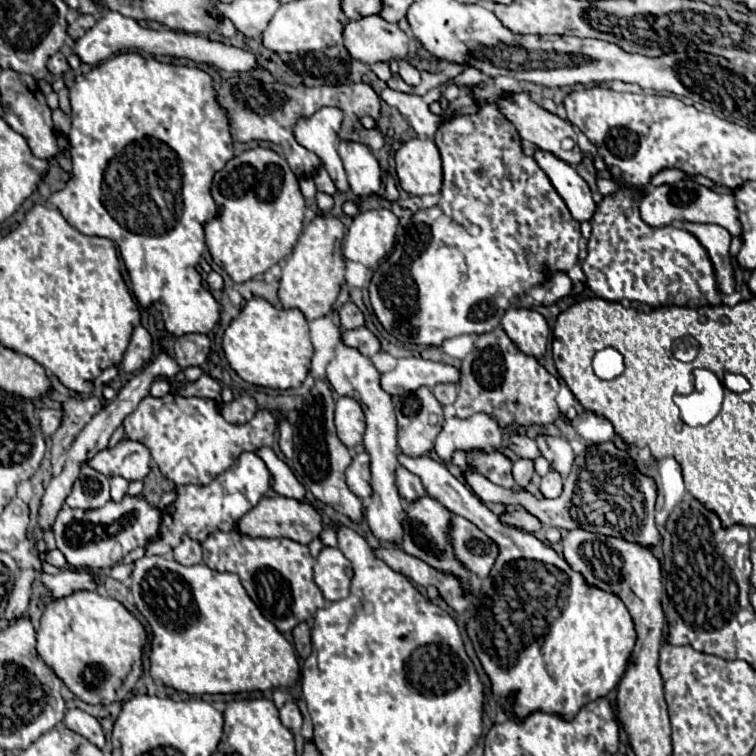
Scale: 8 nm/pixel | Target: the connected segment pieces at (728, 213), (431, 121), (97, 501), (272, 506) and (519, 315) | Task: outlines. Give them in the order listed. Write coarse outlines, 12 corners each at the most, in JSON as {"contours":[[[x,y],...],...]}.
{"contours":[[[693,180],[661,184],[643,196],[649,226],[713,222],[741,234],[731,194]],[[443,86],[425,96],[385,88],[385,102],[431,140],[443,118],[429,110]],[[89,466],[79,470],[65,504],[99,508],[111,500],[109,478]],[[263,498],[239,532],[309,544],[323,532],[311,504]],[[509,308],[501,328],[525,354],[545,352],[549,326],[539,312]]]}

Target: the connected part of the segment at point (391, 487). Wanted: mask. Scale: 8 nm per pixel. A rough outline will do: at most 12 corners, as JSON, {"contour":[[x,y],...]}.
{"contour":[[345,346],[325,368],[331,390],[367,418],[371,504],[365,520],[387,546],[403,542],[395,486],[397,420],[379,370]]}

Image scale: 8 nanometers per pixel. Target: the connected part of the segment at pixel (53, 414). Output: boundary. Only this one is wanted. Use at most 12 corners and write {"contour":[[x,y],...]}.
{"contour":[[39,408],[39,422],[45,436],[61,426],[61,410]]}

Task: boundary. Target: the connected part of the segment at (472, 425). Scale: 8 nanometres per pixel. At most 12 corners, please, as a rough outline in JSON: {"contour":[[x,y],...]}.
{"contour":[[487,414],[445,420],[435,452],[443,462],[461,452],[503,448]]}

